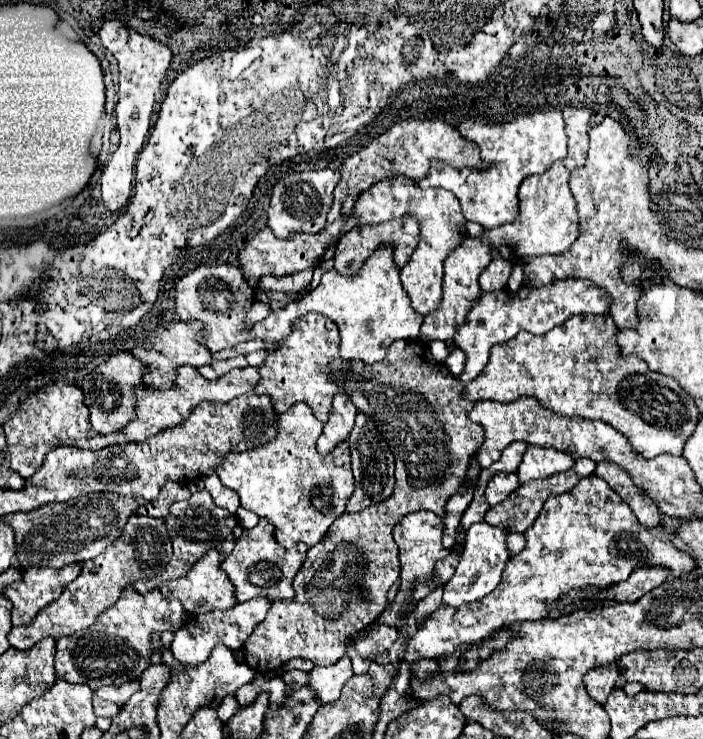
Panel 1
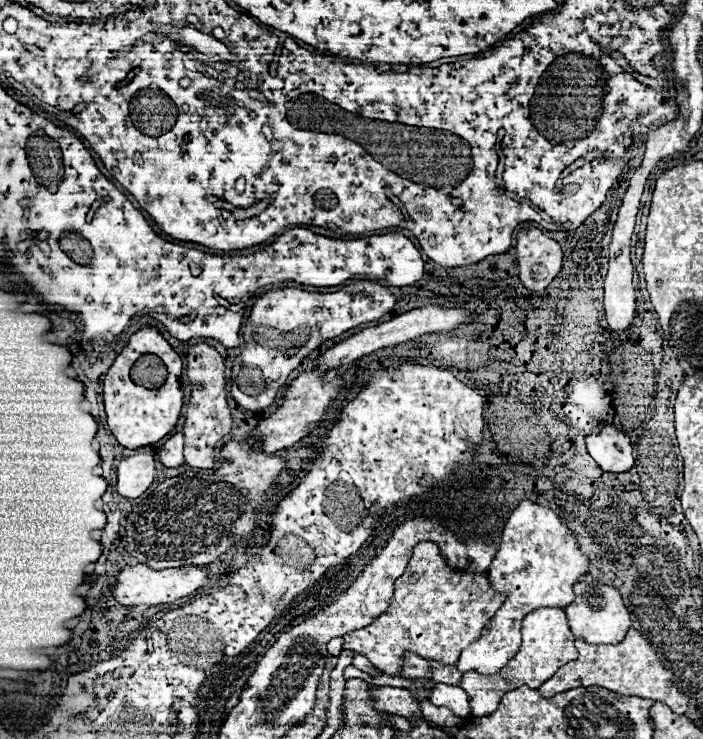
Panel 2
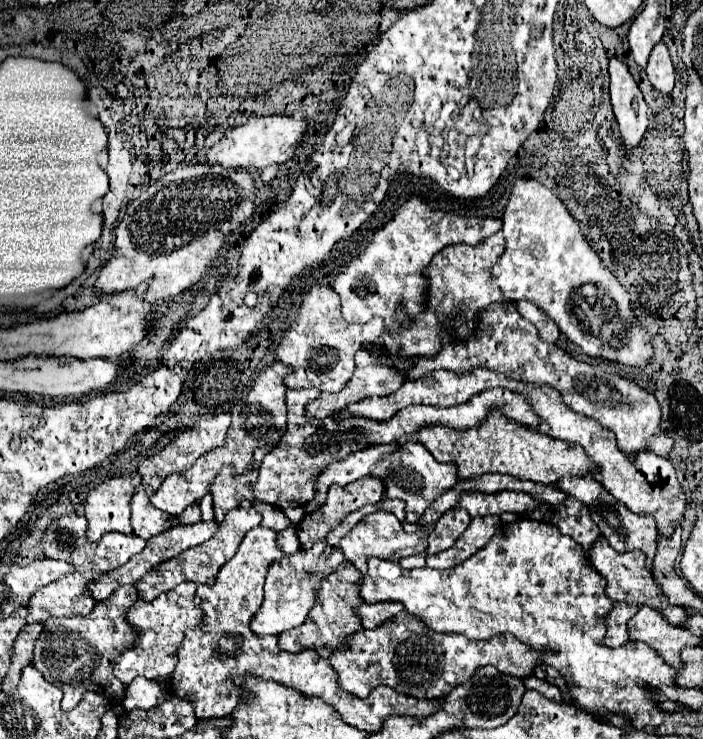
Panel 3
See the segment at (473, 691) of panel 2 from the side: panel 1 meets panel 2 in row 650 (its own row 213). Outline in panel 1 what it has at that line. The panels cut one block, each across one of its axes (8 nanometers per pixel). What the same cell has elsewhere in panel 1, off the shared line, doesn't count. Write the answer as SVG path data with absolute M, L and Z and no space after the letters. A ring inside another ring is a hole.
M550 170L538 176L528 176L518 190L520 210L516 220L502 224L500 228L484 230L478 238L464 238L464 242L452 250L448 260L444 260L444 286L440 306L424 316L422 336L428 340L442 340L452 346L456 328L464 322L464 316L476 296L480 294L478 276L490 264L490 252L498 250L502 258L511 261L540 254L560 254L566 252L578 236L578 212L576 200L568 188L568 176L550 176Z

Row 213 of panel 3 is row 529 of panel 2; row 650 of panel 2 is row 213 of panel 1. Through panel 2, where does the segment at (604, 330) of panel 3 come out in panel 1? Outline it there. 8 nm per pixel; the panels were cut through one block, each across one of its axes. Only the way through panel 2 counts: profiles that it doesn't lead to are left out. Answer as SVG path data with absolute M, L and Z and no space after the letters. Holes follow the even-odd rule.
M558 108L516 116L504 124L490 124L482 116L472 116L456 120L454 128L462 138L480 148L480 156L488 168L454 168L446 162L432 160L428 176L418 178L416 184L420 188L444 188L452 192L460 200L464 218L478 222L484 228L496 228L514 220L518 214L518 188L522 180L546 172L552 162L566 156L566 132Z

